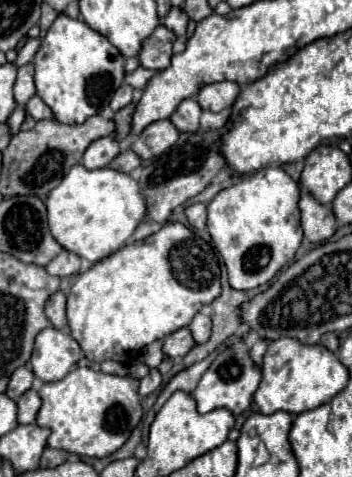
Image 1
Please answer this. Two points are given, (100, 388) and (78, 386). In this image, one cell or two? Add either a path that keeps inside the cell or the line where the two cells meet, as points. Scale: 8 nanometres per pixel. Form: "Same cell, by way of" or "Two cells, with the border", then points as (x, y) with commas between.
Same cell, by way of (86, 396)

